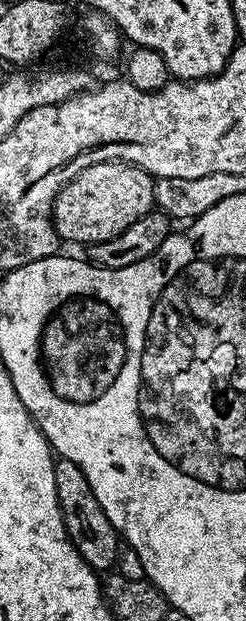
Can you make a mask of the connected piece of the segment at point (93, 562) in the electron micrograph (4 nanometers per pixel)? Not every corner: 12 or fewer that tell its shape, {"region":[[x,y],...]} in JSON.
{"region":[[54,462],[66,539],[89,568],[113,569],[120,537],[84,470]]}

